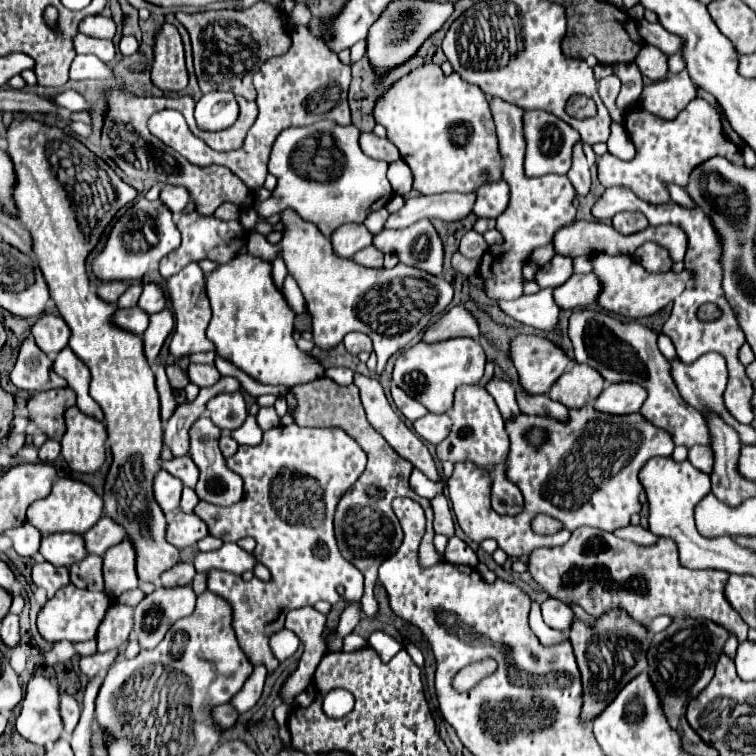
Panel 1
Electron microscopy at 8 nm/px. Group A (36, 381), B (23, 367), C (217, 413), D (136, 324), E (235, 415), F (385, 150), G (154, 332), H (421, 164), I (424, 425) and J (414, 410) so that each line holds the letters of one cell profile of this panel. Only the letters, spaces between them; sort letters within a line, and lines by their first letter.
A B
C E
D
F
G
H
I
J

